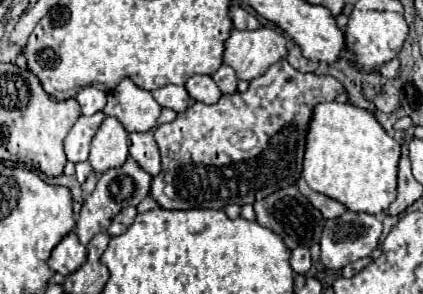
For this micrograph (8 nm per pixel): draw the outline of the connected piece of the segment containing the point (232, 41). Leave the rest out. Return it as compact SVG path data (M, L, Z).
M268 27L256 31L232 29L224 43L224 63L236 71L238 79L252 81L266 73L270 65L286 57L286 37Z

